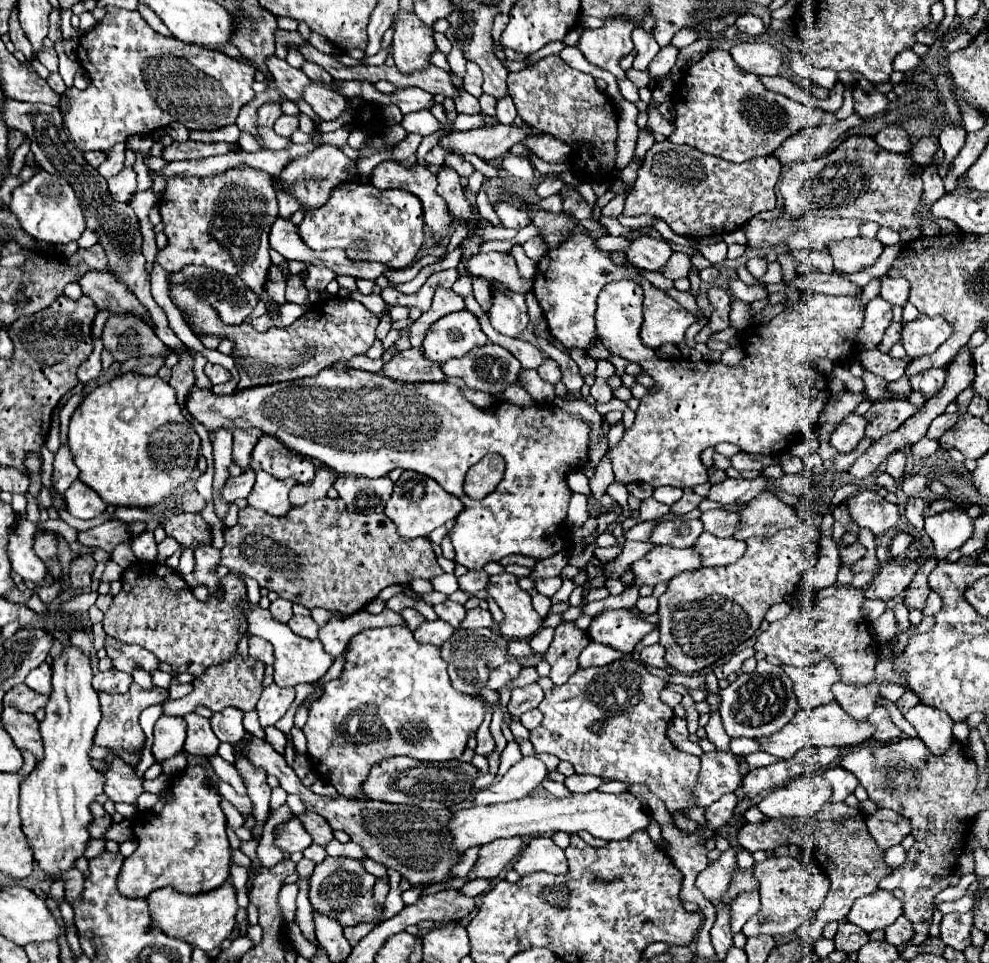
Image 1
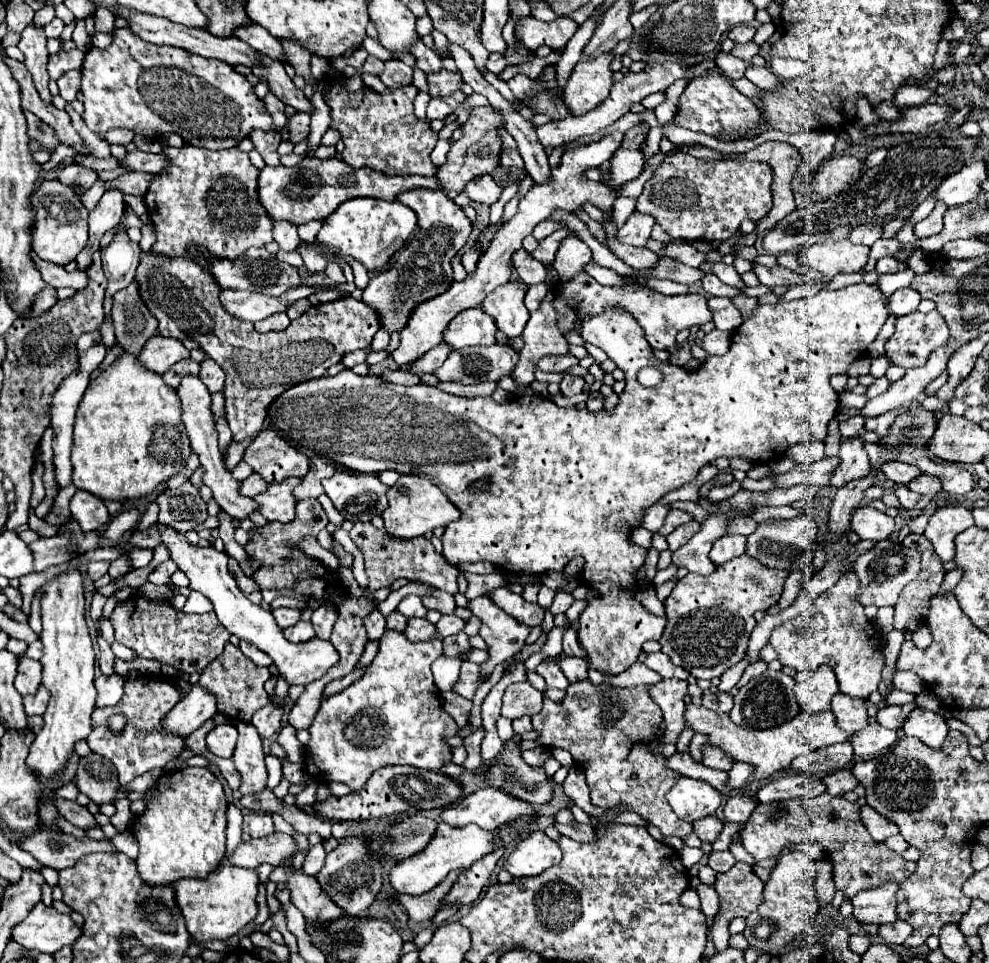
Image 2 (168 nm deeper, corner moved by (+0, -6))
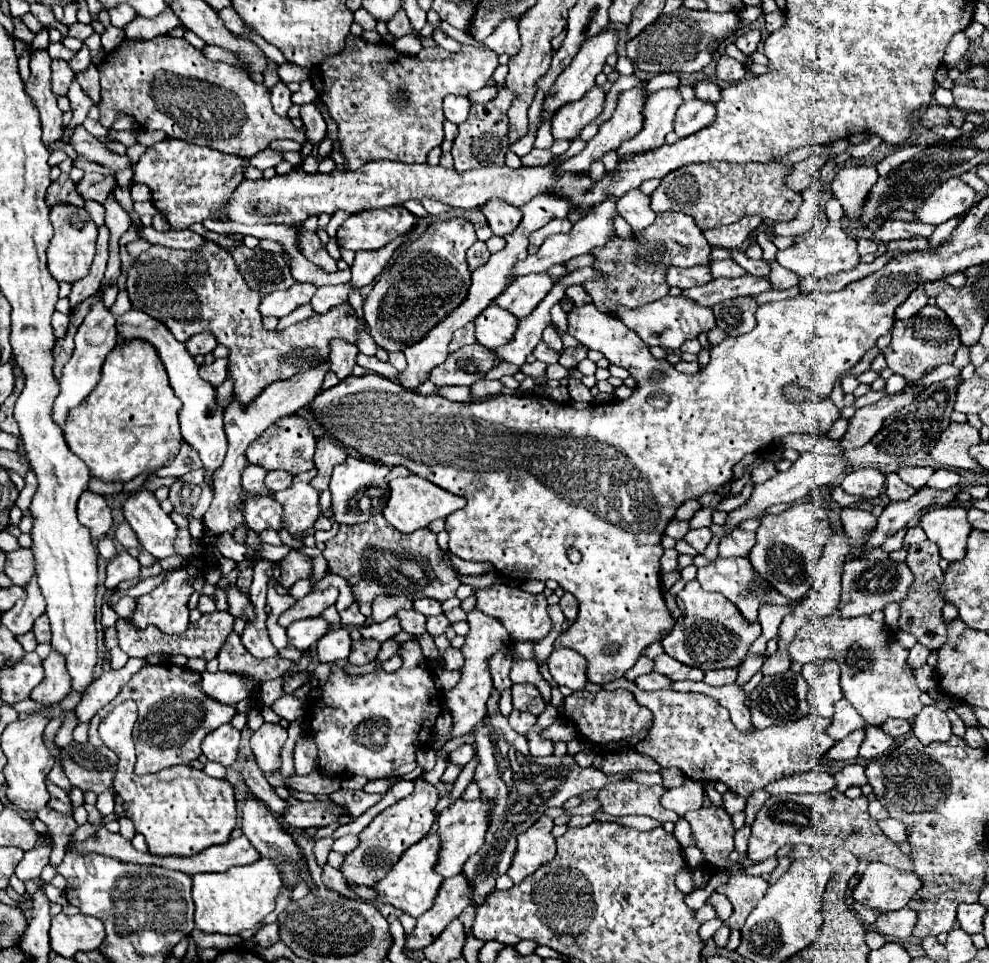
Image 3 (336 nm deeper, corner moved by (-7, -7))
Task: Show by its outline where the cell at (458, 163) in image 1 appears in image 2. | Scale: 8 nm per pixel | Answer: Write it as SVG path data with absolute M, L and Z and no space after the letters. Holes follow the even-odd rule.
M490 175L474 177L474 179L466 185L464 191L468 193L468 197L470 197L472 201L478 201L478 203L484 203L484 205L496 203L498 197L500 197L500 193L502 193L502 189L494 183L494 179L492 179Z

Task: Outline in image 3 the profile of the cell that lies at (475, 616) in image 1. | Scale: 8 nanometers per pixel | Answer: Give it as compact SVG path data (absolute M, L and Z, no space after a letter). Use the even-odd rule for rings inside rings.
M441 614L441 616L429 616L427 618L427 624L425 624L425 628L427 628L427 632L431 634L431 636L439 636L439 634L445 634L445 628L449 626L449 620L445 618L445 614Z

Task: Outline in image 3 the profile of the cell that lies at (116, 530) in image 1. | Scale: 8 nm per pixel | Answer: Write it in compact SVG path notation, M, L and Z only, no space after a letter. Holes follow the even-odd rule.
M19 548L15 552L7 552L5 574L11 578L13 584L25 586L33 578L33 574L35 574L35 568L33 568L33 550Z

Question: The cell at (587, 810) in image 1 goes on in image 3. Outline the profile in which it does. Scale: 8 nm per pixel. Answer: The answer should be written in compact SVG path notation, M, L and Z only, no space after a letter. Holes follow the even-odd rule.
M429 834L421 842L407 848L403 852L403 856L399 858L399 862L379 882L373 884L373 890L377 892L375 902L389 904L415 918L421 916L421 912L425 912L427 908L431 908L437 888L441 886L441 876L437 876L437 872L433 872L433 864L437 862L439 844L441 844L441 840L437 840L437 834Z

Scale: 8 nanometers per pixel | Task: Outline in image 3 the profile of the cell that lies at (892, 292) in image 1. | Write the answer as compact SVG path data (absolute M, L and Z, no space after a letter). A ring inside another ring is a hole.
M917 288L909 294L909 298L895 310L895 318L899 320L907 320L911 316L915 316L923 306L927 304L927 294L923 288Z

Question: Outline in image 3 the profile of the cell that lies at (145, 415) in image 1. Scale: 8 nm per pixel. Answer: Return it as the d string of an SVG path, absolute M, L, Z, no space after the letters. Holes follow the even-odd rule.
M139 338L125 340L107 354L101 366L101 380L95 386L95 390L83 400L83 404L69 410L69 418L65 422L63 434L69 450L89 466L91 476L103 478L107 482L113 480L129 482L137 474L161 468L161 464L167 464L169 456L177 452L183 438L177 420L179 410L181 410L181 400L177 400L177 396L173 396L173 390L169 388L165 366L159 360L157 350L147 340L139 340Z

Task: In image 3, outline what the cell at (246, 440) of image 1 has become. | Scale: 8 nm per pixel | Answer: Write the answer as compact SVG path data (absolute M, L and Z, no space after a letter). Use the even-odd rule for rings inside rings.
M211 240L197 250L173 250L153 244L129 270L127 292L133 308L161 320L179 342L187 342L191 336L205 330L213 332L217 342L231 350L229 372L235 380L235 398L241 404L257 398L271 382L287 380L327 360L331 338L355 342L357 328L367 330L359 324L351 304L339 304L325 316L313 314L283 332L267 332L259 316L261 294L249 288L233 256Z

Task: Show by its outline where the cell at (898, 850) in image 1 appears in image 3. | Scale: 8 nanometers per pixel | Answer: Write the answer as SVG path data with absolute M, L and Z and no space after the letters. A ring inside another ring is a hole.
M885 818L879 822L879 828L893 840L893 842L903 842L907 840L907 834L905 834L905 828L899 820L893 820L893 818Z

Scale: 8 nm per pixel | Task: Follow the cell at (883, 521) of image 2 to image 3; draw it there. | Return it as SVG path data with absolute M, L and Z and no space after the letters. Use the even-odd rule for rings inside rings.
M841 508L839 512L841 530L853 540L865 540L865 536L869 536L869 532L873 530L873 520L877 518L871 512L859 508Z

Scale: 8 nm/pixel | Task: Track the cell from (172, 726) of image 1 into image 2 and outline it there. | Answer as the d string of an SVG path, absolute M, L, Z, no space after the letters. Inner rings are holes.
M194 685L192 691L184 699L180 699L172 707L172 711L166 713L166 717L162 719L162 727L168 735L188 737L190 733L200 729L214 713L214 695L206 695L206 691Z

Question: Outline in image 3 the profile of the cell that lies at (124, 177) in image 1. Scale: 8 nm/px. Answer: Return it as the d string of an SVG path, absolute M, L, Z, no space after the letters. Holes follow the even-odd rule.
M101 226L93 266L91 266L89 274L85 278L81 278L77 284L73 284L73 288L71 288L71 294L69 294L71 312L77 308L77 304L85 302L87 298L91 298L99 292L101 280L103 280L103 274L105 274L105 266L107 266L107 240L109 240L109 230Z

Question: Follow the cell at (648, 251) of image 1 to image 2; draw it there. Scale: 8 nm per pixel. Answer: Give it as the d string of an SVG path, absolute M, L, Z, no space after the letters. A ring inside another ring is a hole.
M634 211L634 213L628 217L626 225L616 233L616 239L618 239L620 243L646 249L648 241L652 239L652 237L650 237L652 225L654 225L654 217L642 215L642 213Z

